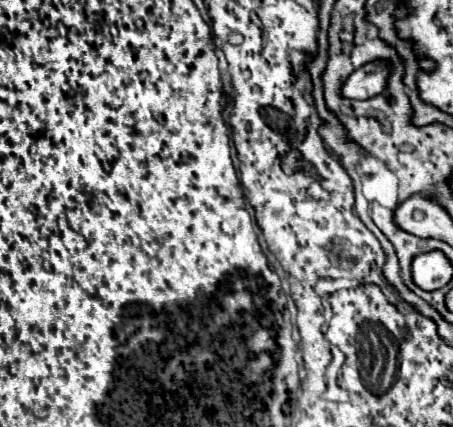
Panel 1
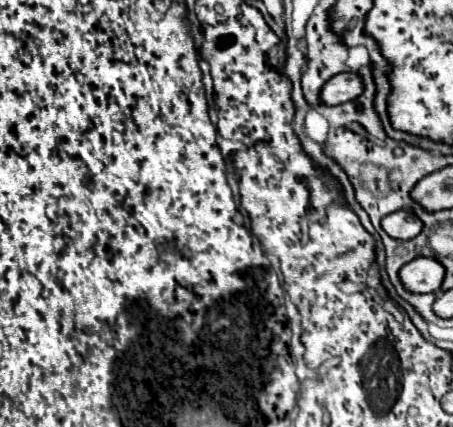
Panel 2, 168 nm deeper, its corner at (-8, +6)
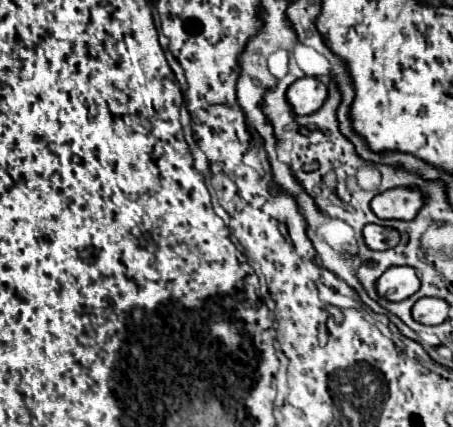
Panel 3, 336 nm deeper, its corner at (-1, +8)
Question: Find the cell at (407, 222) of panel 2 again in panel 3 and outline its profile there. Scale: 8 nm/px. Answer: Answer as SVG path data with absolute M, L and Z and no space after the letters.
M367 224L363 228L363 240L371 250L389 250L399 244L399 232L377 224Z

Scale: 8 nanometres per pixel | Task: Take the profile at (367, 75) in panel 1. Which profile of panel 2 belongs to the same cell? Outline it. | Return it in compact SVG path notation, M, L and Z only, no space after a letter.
M342 72L330 78L322 88L322 100L330 106L358 98L364 92L364 82L358 72Z

